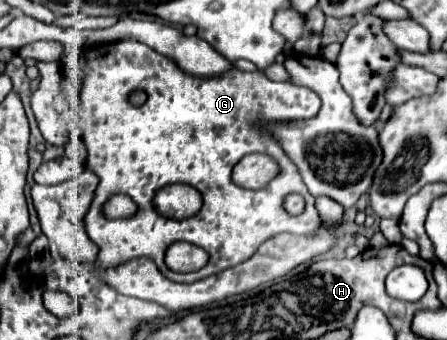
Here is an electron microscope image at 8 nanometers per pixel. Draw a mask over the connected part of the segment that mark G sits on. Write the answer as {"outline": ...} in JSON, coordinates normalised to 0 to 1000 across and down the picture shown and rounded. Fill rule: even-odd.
{"outline":[[[298,118],[217,129],[217,135],[199,141],[186,159],[186,212],[181,212],[177,235],[181,235],[181,271],[177,271],[172,312],[166,315],[157,297],[168,285],[168,274],[159,274],[159,224],[150,218],[150,194],[145,194],[136,265],[150,282],[152,312],[150,324],[141,329],[141,353],[150,365],[154,412],[172,400],[172,406],[186,406],[186,418],[190,418],[190,482],[181,482],[181,488],[188,491],[195,482],[195,494],[221,518],[213,582],[190,635],[190,682],[195,682],[195,653],[199,653],[199,700],[221,724],[221,753],[217,753],[221,788],[266,782],[271,771],[284,771],[289,759],[324,753],[324,759],[347,765],[360,806],[374,812],[378,824],[423,835],[423,829],[441,829],[450,818],[463,818],[503,788],[548,771],[553,759],[562,759],[575,741],[575,729],[593,706],[602,706],[620,688],[633,688],[633,682],[669,688],[669,694],[705,694],[709,688],[709,676],[718,665],[718,641],[700,606],[705,582],[687,565],[687,547],[678,541],[664,494],[655,488],[655,476],[647,476],[647,465],[620,429],[620,418],[602,394],[579,394],[575,371],[566,371],[579,359],[700,347],[718,318],[718,294],[700,265],[660,253],[651,241],[611,241],[611,235],[593,229],[579,206],[570,206],[570,212],[512,206],[512,212],[485,218],[481,229],[477,224],[445,229],[445,224],[409,212],[383,171],[347,153],[342,141],[333,141],[315,124],[298,124]],[[298,265],[329,271],[329,300],[320,312],[293,312],[284,300],[284,282]],[[566,447],[606,459],[624,488],[620,524],[611,524],[597,547],[588,547],[579,559],[539,553],[517,529],[517,500],[530,482],[530,471],[553,453],[566,453]],[[391,535],[423,541],[450,565],[454,606],[436,635],[414,641],[414,647],[383,647],[383,641],[360,635],[342,612],[338,588],[347,576],[347,559],[369,541],[391,541]],[[266,565],[293,576],[302,588],[302,600],[311,606],[311,624],[306,624],[306,635],[293,635],[284,647],[239,647],[226,629],[226,606],[248,571],[266,571]],[[647,571],[673,571],[682,582],[678,629],[651,635],[633,612],[633,588]],[[391,706],[427,712],[427,718],[463,735],[472,753],[463,782],[454,782],[441,800],[423,800],[423,806],[383,800],[369,782],[365,753],[369,753],[369,729]]]}

